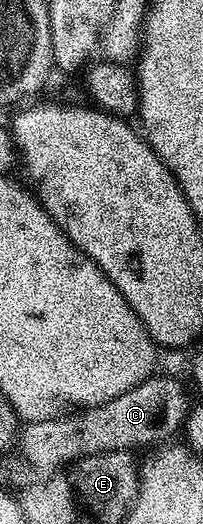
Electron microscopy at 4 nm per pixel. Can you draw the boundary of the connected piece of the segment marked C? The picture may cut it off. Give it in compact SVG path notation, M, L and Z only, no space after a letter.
M158 373L136 385L136 389L112 397L112 401L79 410L79 415L70 415L67 419L44 417L38 423L25 424L17 436L16 448L19 457L32 470L58 473L65 463L70 465L101 451L130 451L134 447L161 444L165 435L185 424L187 410L186 391L181 381Z

